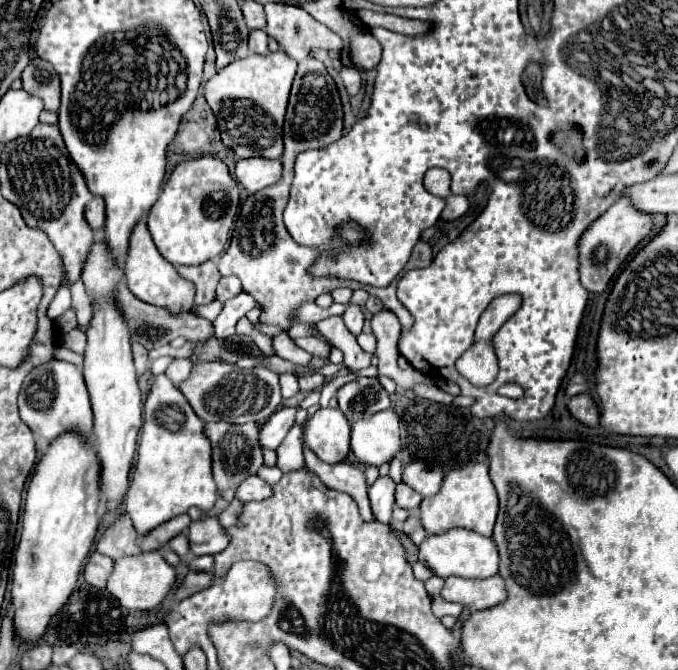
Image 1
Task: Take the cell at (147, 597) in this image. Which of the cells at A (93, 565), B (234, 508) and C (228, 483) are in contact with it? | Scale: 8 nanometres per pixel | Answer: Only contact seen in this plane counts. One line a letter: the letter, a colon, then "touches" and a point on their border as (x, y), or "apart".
A: touches (109, 575)
B: apart
C: apart

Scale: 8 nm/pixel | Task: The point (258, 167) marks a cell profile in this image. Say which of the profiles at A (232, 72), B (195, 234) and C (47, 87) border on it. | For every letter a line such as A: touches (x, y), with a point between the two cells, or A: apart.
A: touches (258, 156)
B: touches (235, 179)
C: apart

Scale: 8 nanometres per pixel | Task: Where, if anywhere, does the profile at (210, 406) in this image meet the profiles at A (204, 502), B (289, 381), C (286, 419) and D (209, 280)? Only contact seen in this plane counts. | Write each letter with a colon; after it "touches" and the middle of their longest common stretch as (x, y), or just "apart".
A: touches (190, 405)
B: touches (280, 387)
C: touches (272, 414)
D: apart

